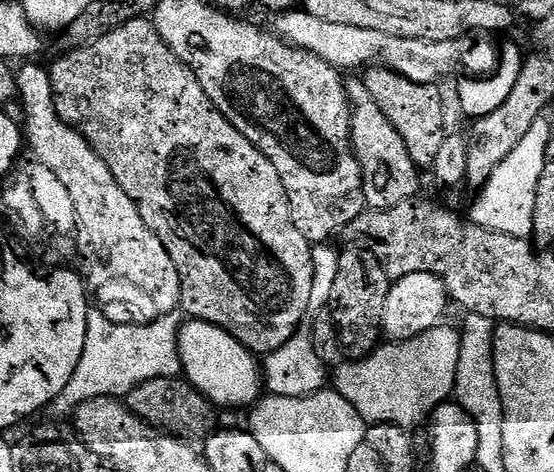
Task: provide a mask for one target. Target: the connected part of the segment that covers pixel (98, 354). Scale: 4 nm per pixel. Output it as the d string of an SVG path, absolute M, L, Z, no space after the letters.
M90 309L87 316L87 340L75 376L63 388L53 403L52 413L72 415L77 407L93 398L115 398L129 395L136 386L156 378L175 378L182 373L177 351L177 335L183 325L176 313L163 316L157 322L126 324L112 322L104 309Z

